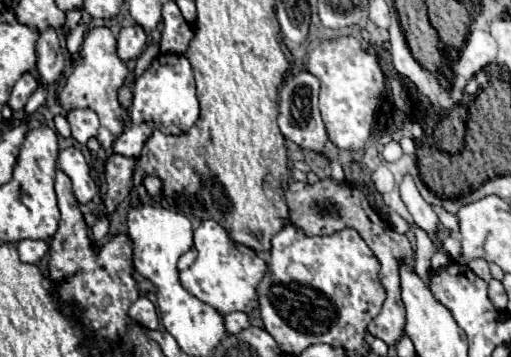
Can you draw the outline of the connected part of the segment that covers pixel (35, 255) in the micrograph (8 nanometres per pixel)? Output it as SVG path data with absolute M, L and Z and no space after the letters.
M21 240L21 242L17 244L17 248L19 248L21 262L31 262L31 264L35 264L35 262L39 262L39 260L47 254L49 244L47 244L45 240Z

